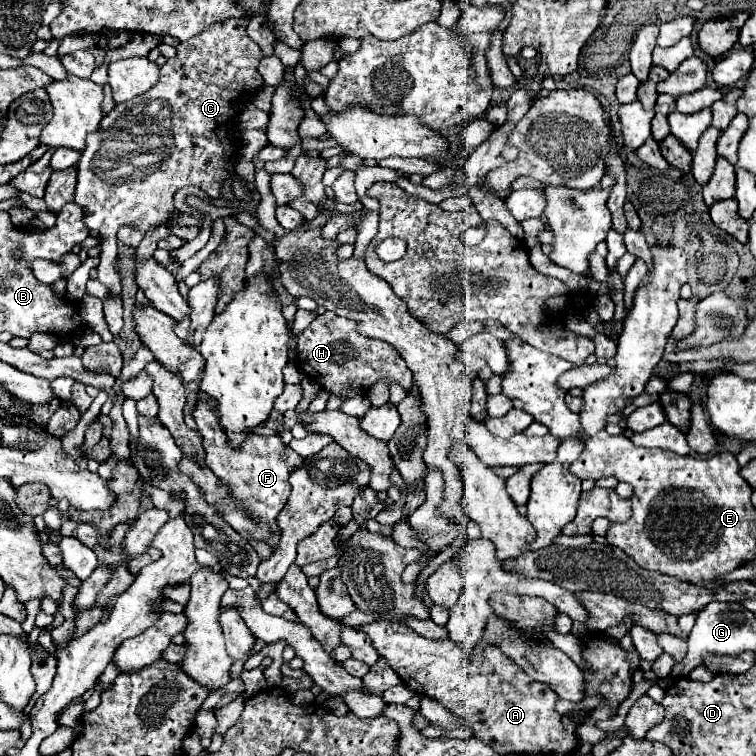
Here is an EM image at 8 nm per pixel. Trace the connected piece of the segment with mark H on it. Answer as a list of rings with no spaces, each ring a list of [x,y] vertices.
[[[332,311],[318,315],[298,337],[298,367],[326,391],[342,397],[354,397],[368,391],[378,379],[398,381],[404,389],[412,385],[412,371],[404,365],[400,353],[386,341],[364,337],[356,329],[356,321],[348,321]]]

